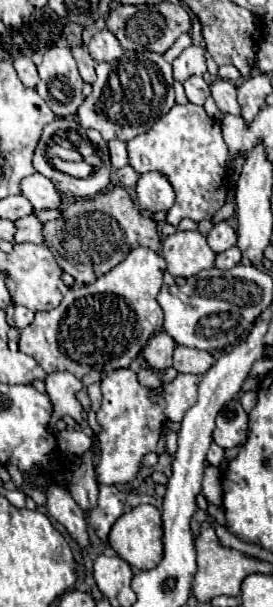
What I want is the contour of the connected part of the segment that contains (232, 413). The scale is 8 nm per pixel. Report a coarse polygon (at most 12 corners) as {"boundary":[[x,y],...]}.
{"boundary":[[239,398],[217,416],[213,440],[221,448],[247,440],[249,416]]}

